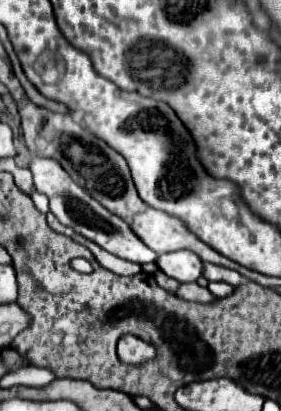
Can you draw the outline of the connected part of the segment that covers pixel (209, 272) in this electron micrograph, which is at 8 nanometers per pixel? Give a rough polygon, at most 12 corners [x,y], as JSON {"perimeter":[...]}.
{"perimeter":[[205,264],[203,276],[209,282],[227,282],[239,286],[239,272]]}

